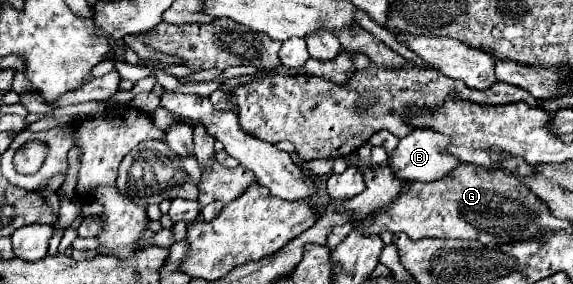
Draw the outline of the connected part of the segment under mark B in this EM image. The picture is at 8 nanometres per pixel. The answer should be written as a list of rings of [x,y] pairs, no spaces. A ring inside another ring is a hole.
[[[417,128],[413,130],[409,136],[401,138],[393,156],[389,156],[389,166],[395,168],[395,176],[399,176],[401,180],[419,180],[419,182],[435,182],[445,178],[449,172],[453,172],[453,168],[461,166],[461,160],[453,154],[447,152],[447,146],[451,144],[449,136],[429,130],[429,128]]]

